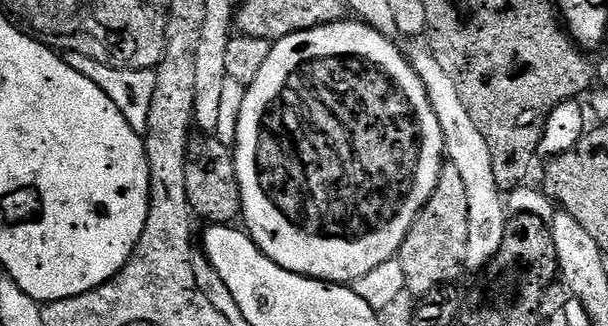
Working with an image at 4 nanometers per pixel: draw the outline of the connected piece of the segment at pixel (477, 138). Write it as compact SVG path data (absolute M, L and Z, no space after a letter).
M425 46L409 48L408 58L420 81L424 83L424 89L428 93L428 101L432 101L432 109L436 113L436 121L440 121L440 129L444 133L444 145L446 146L445 158L452 165L456 165L460 177L464 181L464 193L468 193L468 249L466 250L465 270L481 272L486 264L496 257L500 249L500 241L504 241L504 229L508 212L502 204L504 192L496 185L496 173L492 173L492 153L488 153L488 141L484 141L480 129L476 129L472 117L468 117L468 109L464 109L464 104L460 102L460 93L456 93L456 85L452 82L452 77L440 69L440 61Z

